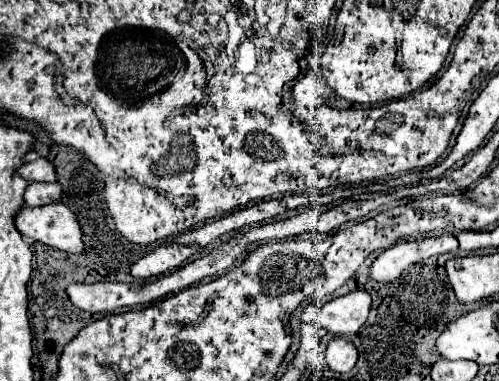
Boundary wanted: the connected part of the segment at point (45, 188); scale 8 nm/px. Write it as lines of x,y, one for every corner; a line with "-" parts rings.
28,183
24,193
24,203
28,207
40,207
48,203
58,203
62,195
60,183

